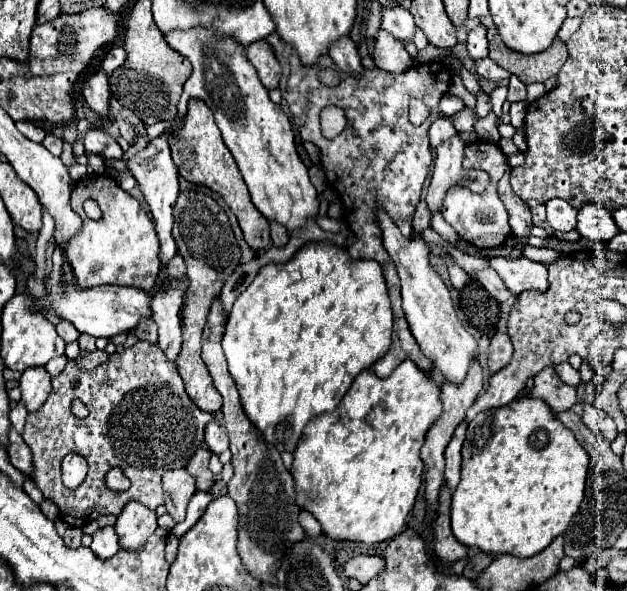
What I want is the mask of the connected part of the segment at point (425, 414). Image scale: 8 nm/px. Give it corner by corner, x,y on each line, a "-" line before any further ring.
403,361
389,377
385,379
379,379
375,377
375,373
371,369
363,371
351,385
351,389
347,391
347,395
341,399
341,403
337,405
335,411
329,411
329,413
323,413
323,415
317,415
313,417
307,427
303,429
303,435
293,451
293,467
291,467
291,475
295,479
295,493
297,493
297,505
299,509
305,509
309,511
319,523
321,523
321,529
323,533
333,539
333,541
355,541
355,543
381,543
381,541
389,541
393,539
397,533
403,531
405,527
405,519
415,503
415,497
417,497
417,491
419,491
419,485
421,485
421,473
423,473
423,461
419,457
419,449
425,441
425,433
427,429
433,425
433,421
439,417
439,413
443,411
441,407
441,401
439,401
439,383
433,379
433,375
423,375
423,371
413,363
413,361

